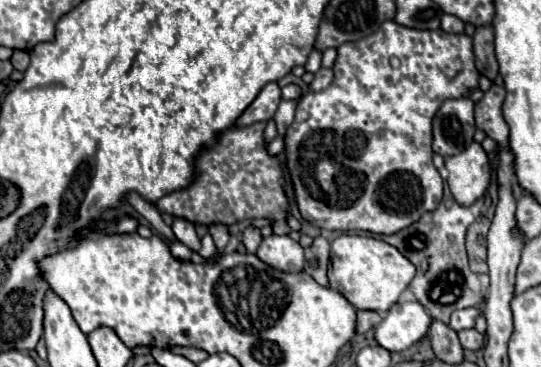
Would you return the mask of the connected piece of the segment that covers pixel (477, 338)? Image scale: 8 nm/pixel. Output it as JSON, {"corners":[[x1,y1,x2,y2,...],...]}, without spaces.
{"corners":[[464,329,458,333,458,339,464,349,482,349,484,347,484,335,478,333,476,329]]}

